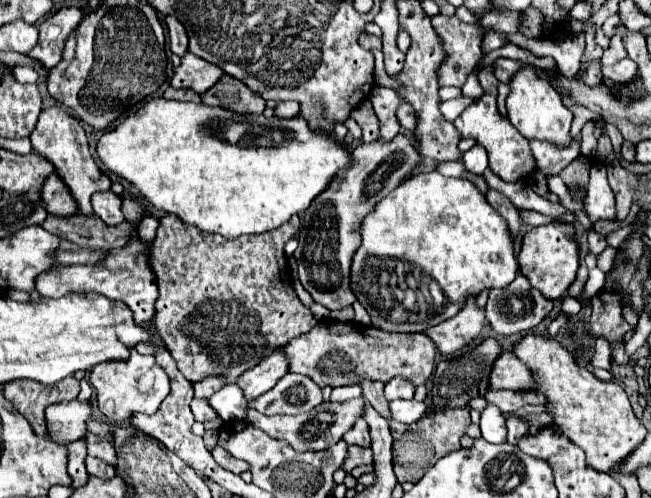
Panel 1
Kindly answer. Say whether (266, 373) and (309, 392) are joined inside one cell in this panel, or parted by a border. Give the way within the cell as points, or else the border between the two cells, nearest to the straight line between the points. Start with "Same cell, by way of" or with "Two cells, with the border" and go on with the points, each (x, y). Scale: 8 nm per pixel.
Two cells, with the border (252, 405), (256, 397), (272, 389), (284, 375), (288, 374)

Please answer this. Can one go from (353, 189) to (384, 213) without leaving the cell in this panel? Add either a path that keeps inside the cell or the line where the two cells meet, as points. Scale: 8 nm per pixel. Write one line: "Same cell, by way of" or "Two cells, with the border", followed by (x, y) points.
Two cells, with the border (360, 245), (364, 219), (376, 208), (376, 205), (380, 204), (384, 197), (388, 196), (388, 193), (396, 189), (405, 179)

